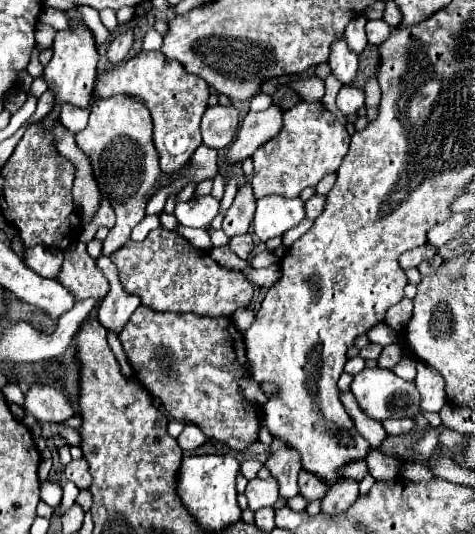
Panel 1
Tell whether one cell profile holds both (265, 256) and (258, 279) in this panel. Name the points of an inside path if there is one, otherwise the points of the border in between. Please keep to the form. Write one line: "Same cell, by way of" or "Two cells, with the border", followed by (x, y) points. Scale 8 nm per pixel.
Two cells, with the border (250, 266), (255, 269), (262, 269), (265, 267), (269, 267), (269, 265), (272, 265), (273, 263), (276, 263), (278, 261)

